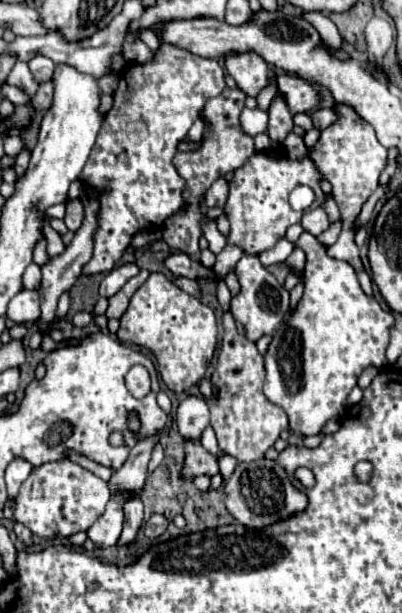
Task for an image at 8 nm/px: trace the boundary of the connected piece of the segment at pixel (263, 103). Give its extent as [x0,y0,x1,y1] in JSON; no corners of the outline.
[257,73,277,111]

